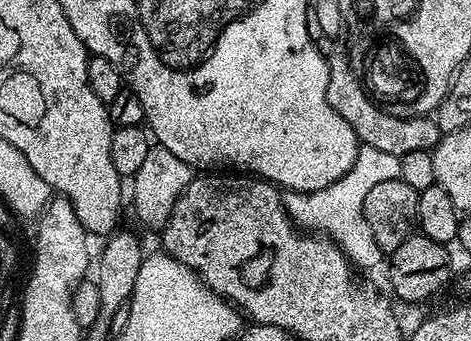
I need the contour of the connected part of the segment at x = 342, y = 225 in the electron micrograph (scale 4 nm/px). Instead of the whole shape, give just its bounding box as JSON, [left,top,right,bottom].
[283,146,400,267]

